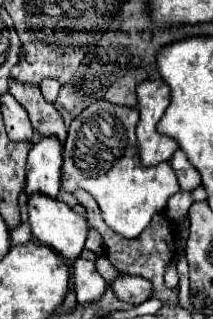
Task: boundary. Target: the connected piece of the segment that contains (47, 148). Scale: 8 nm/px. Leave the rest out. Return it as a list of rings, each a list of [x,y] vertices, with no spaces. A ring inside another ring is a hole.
[[[41,137],[27,155],[27,197],[33,193],[57,197],[61,187],[61,165],[63,155],[59,141],[55,137]]]

